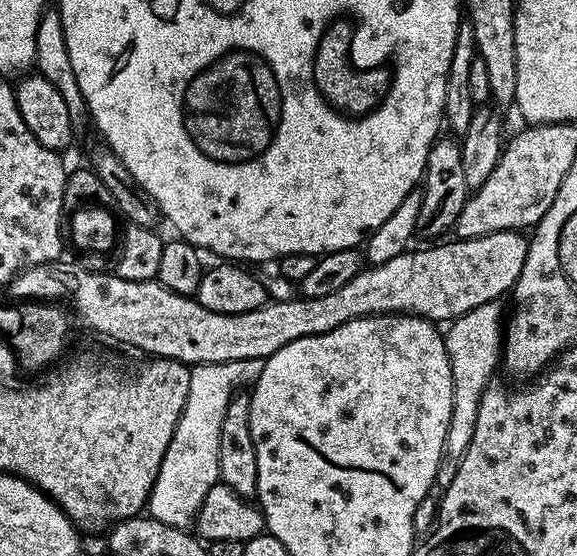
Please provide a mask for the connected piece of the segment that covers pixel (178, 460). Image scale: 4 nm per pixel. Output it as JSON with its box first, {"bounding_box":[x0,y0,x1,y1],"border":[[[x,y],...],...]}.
{"bounding_box":[148,360,261,528],"border":[[[261,360],[195,364],[190,368],[188,398],[150,491],[148,512],[154,519],[173,528],[186,528],[195,523],[204,498],[208,498],[208,490],[219,483],[220,425],[224,423],[228,402],[239,390],[245,389],[242,388],[245,384],[246,387],[253,385],[261,369]]]}

